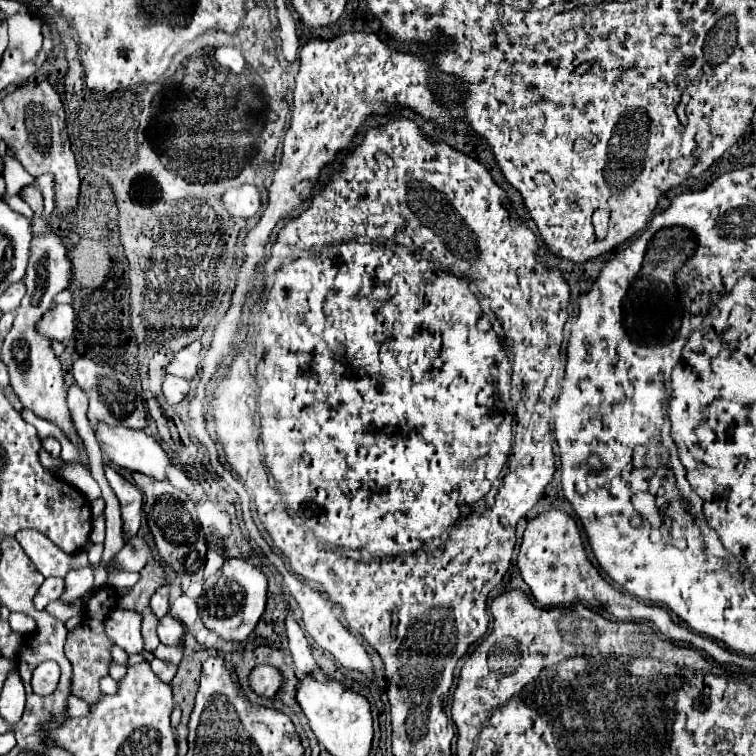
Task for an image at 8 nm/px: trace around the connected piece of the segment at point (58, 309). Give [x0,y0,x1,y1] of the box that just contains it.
[38,305,74,341]

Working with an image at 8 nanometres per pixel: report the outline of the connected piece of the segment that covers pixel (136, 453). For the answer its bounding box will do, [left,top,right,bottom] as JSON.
[96,423,172,481]

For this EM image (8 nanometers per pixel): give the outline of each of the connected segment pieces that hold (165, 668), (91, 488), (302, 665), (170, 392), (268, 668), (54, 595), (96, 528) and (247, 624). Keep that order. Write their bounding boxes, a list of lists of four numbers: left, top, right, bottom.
[[150,659,178,683],[56,463,100,501],[286,615,318,675],[164,375,190,405],[250,665,284,697],[36,579,64,609],[92,513,104,543],[198,559,268,641]]

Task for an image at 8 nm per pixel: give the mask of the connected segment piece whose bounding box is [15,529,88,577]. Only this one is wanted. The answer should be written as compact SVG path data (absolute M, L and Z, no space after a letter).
M35 529L18 531L15 538L44 577L66 577L68 571L88 565L84 551L72 555L62 553L46 535Z

